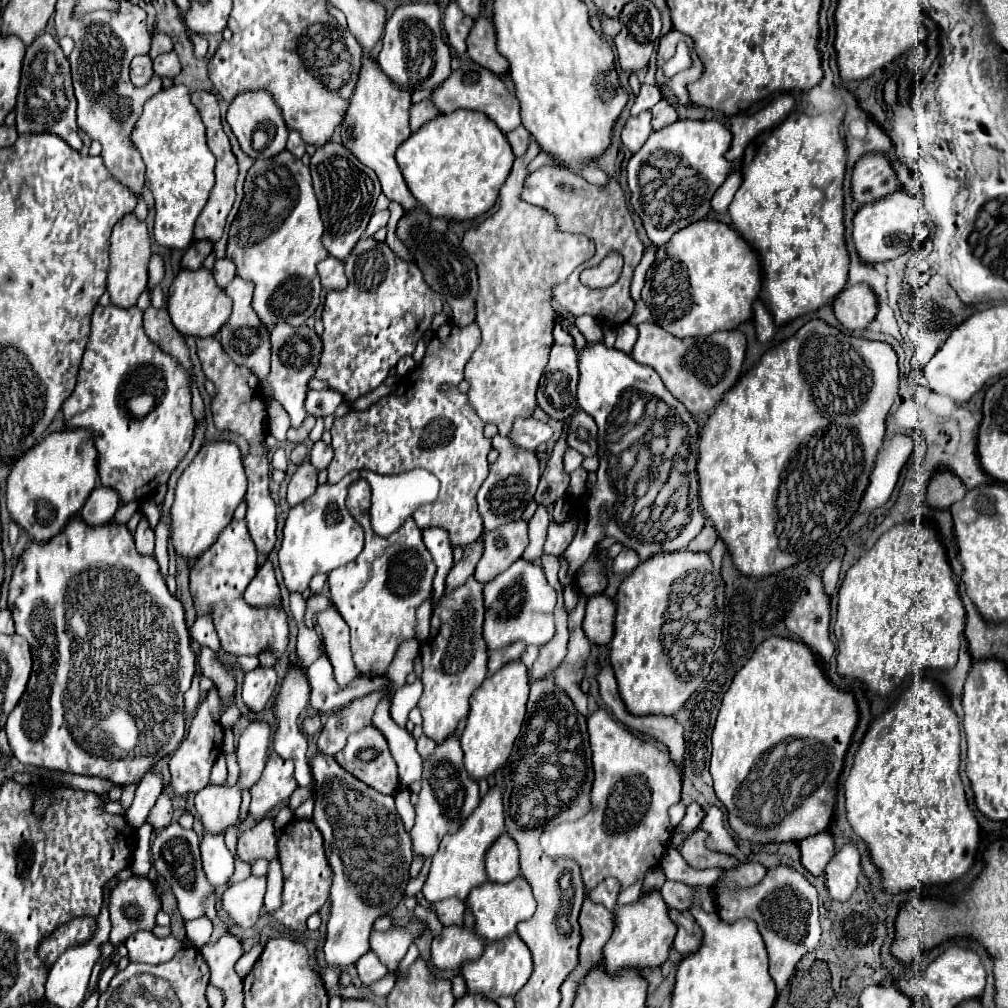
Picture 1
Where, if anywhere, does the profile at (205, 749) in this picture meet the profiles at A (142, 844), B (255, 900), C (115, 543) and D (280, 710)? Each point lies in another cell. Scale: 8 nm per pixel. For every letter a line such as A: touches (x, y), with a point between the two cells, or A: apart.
A: apart
B: apart
C: touches (179, 744)
D: apart

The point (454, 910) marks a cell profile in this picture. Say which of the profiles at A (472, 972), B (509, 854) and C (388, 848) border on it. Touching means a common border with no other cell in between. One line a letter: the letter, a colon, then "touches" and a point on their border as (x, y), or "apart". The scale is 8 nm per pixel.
A: apart
B: apart
C: apart

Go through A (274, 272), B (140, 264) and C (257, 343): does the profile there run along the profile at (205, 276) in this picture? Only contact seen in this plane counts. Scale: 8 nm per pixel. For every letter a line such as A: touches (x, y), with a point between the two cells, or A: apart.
A: apart
B: apart
C: touches (231, 310)

